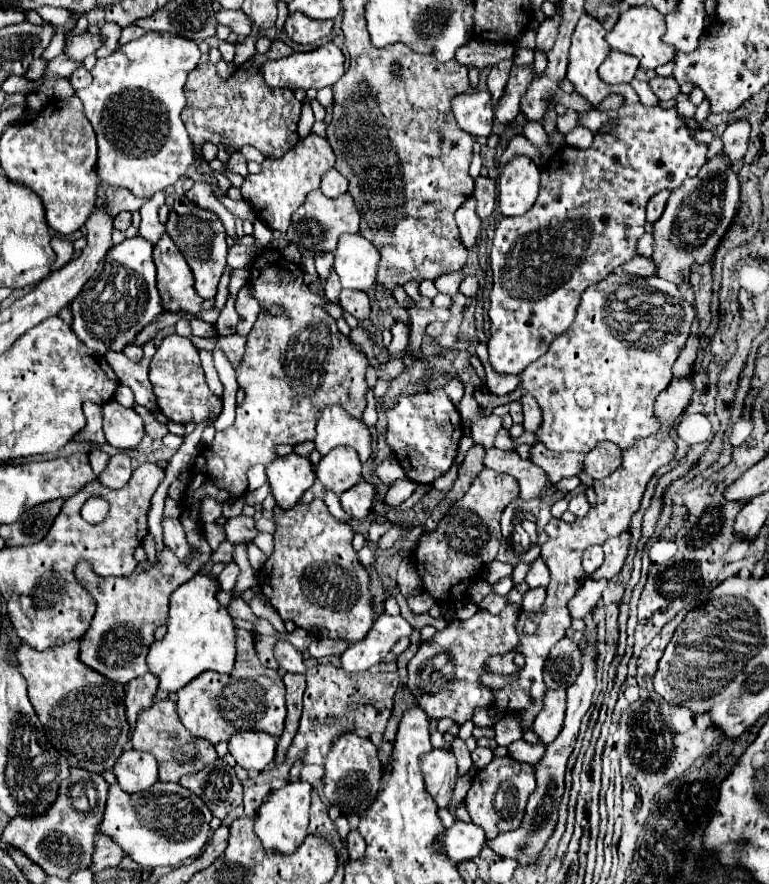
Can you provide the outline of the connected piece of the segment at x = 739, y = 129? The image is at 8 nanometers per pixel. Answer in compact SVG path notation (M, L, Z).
M734 121L722 133L722 153L724 157L728 157L730 165L736 165L746 155L748 137L750 137L748 121Z

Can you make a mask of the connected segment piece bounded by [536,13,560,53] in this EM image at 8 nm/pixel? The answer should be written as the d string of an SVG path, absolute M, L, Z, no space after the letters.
M556 13L554 19L546 19L546 21L540 25L540 29L536 31L536 49L538 49L538 51L544 51L544 53L550 51L554 39L556 39L556 23L560 23L558 13Z

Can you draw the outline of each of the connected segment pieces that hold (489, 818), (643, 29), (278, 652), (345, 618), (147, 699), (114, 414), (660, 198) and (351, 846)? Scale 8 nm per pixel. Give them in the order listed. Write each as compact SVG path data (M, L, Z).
M494 757L484 769L476 771L476 775L472 777L472 787L466 793L464 805L466 811L470 813L472 823L482 827L486 839L490 841L496 835L512 831L520 825L528 795L534 791L534 787L536 779L532 779L532 765L520 763L512 757Z
M640 5L640 7L630 7L628 11L620 13L620 19L616 21L614 29L606 35L606 43L612 49L618 49L618 51L628 53L628 55L636 55L640 59L640 67L650 71L650 69L656 69L658 65L670 63L674 59L674 55L676 55L676 51L672 51L672 47L668 47L660 39L664 33L666 33L664 15L660 11L656 11L654 7Z
M278 641L276 647L274 647L274 657L278 661L280 667L284 667L286 671L290 673L306 673L306 667L302 663L302 653L292 645L292 643L286 643L286 641Z
M322 499L308 505L298 501L288 511L276 505L274 523L274 551L258 575L262 595L284 621L294 621L296 627L316 637L346 639L350 643L364 639L376 613L370 605L368 573L352 547L352 527L334 519Z
M152 673L142 675L140 679L134 679L126 685L124 705L126 705L126 717L130 723L130 729L134 729L138 715L152 707L152 697L156 693L156 679L152 679Z
M116 401L104 405L104 433L110 445L118 449L134 449L145 435L144 423L134 409L126 409Z
M660 191L660 195L654 195L648 201L648 207L646 207L646 221L648 223L656 223L656 219L660 219L668 197L670 197L670 191Z
M350 829L348 837L346 837L346 847L348 847L350 859L360 859L360 857L364 857L366 843L364 839L362 839L362 835L358 833L358 829Z

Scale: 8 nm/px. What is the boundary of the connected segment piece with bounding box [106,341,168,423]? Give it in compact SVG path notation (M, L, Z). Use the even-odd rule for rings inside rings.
M148 341L143 345L144 357L134 363L130 361L128 357L124 357L122 353L112 353L112 355L106 355L106 361L108 365L116 371L118 375L118 381L128 385L134 395L136 395L136 401L140 405L144 405L146 409L150 409L154 415L156 415L156 421L160 423L168 423L168 419L160 413L160 407L156 403L156 395L152 393L152 385L148 378L149 364L152 355L156 353L156 347L152 341Z

